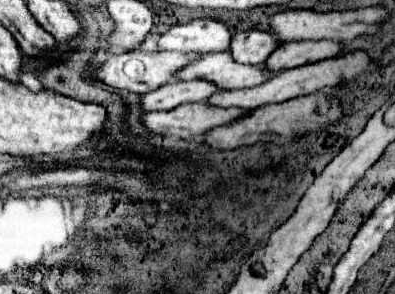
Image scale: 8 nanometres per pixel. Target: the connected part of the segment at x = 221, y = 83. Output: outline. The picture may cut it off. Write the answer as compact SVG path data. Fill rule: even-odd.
M229 51L209 53L175 73L179 81L203 79L213 83L217 89L245 89L253 85L261 85L265 79L273 77L273 73L261 73L261 65L237 65Z

